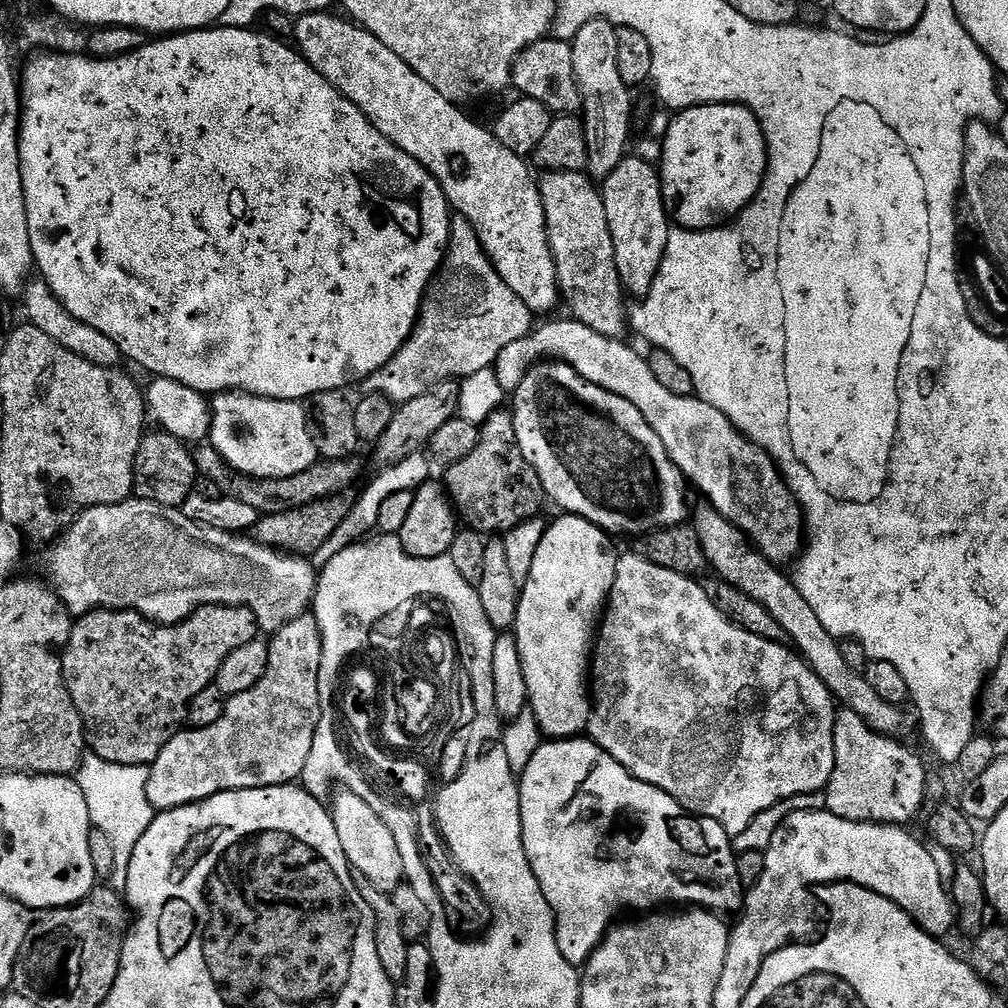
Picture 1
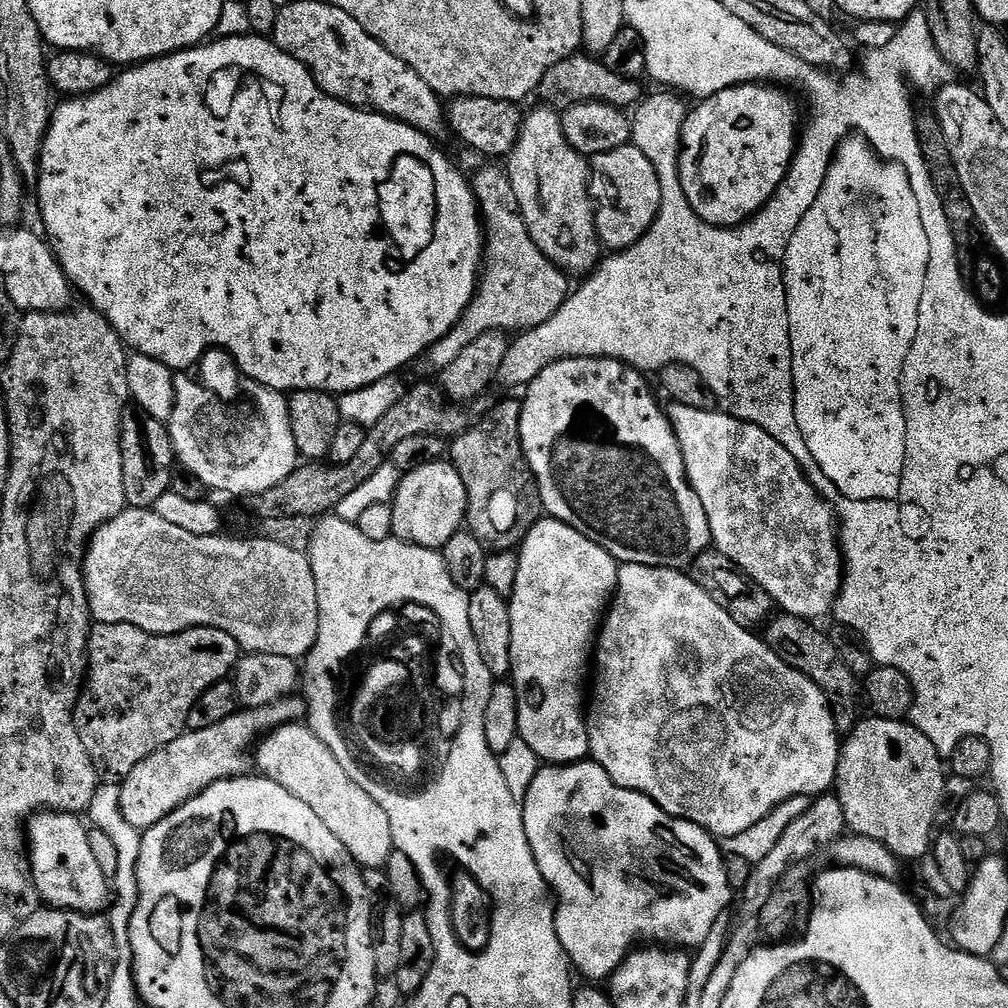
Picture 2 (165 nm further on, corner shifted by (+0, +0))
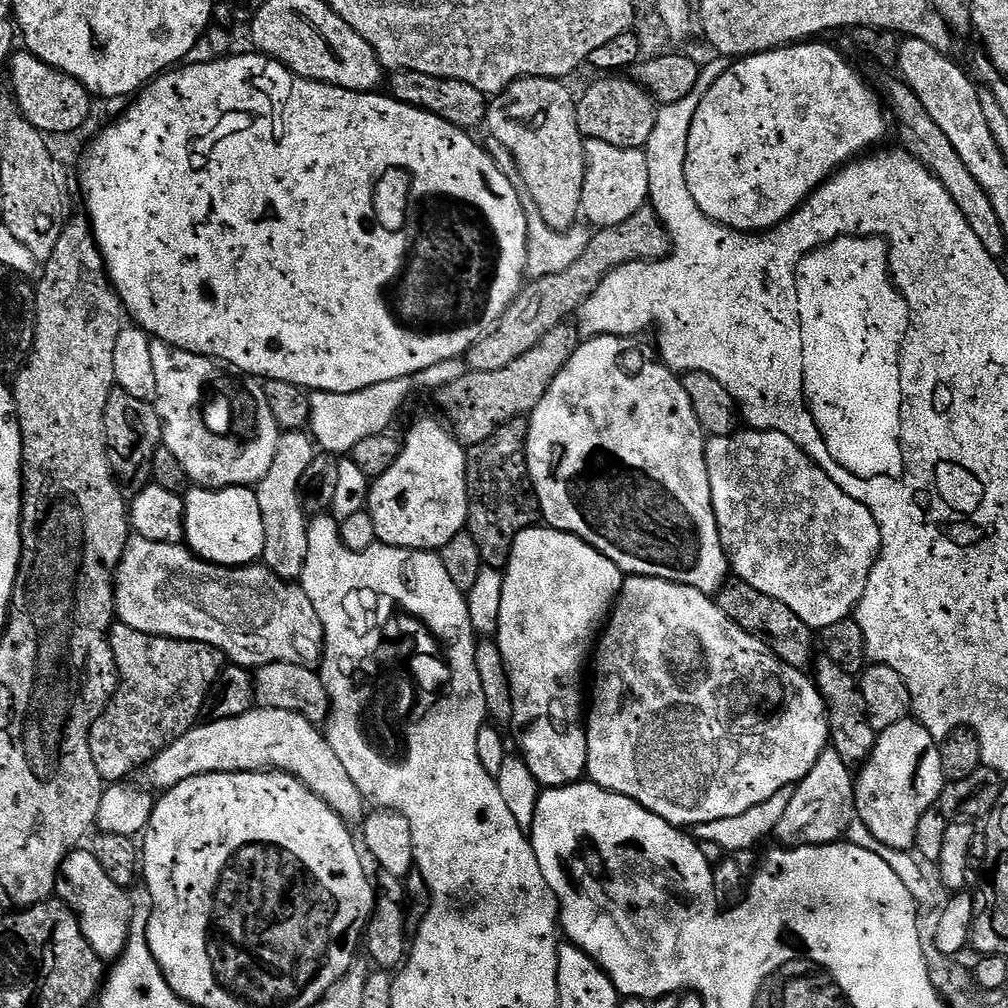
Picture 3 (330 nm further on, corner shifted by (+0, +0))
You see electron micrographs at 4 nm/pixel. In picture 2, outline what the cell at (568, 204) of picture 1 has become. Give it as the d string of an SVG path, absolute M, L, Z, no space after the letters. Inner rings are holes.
M547 106L537 107L523 117L518 142L506 157L506 171L534 246L563 272L584 278L602 259L590 191L590 164L566 142L560 112Z

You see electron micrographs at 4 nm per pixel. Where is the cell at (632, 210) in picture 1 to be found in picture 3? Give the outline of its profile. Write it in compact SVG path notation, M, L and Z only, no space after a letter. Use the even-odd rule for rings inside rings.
M585 139L582 216L593 229L618 226L649 203L650 170L647 154L638 148L610 146L610 142Z

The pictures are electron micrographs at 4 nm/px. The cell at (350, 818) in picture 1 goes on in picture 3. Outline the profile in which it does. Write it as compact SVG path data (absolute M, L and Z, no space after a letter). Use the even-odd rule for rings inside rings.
M254 706L238 718L197 723L182 738L163 748L146 765L153 789L167 790L186 778L211 772L258 772L279 770L297 776L312 792L321 796L346 822L363 821L366 796L360 785L346 774L346 766L330 746L327 735L302 714Z

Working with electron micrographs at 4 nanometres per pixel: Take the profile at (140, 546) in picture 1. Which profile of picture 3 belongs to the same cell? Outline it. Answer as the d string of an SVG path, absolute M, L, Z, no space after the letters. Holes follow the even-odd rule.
M133 535L129 539L116 571L116 620L146 634L209 644L224 653L233 665L249 670L274 662L312 668L319 665L324 654L324 627L314 602L306 598L299 583L278 578L260 562L227 568L200 559L183 543L154 542L145 536Z

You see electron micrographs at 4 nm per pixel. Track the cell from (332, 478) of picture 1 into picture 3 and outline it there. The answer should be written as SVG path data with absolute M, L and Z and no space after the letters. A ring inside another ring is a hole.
M563 322L554 326L532 350L502 369L489 372L469 370L464 378L439 389L440 404L448 411L447 423L461 444L471 446L486 442L486 438L490 438L498 426L506 426L506 422L532 413L538 402L542 402L542 394L550 390L550 382L558 378L558 370L566 366L582 342L579 331L570 325L571 323Z

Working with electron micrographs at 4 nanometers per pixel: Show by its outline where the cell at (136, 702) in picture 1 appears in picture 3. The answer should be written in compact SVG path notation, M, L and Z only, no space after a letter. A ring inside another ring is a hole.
M119 622L113 623L110 639L121 682L116 695L90 730L90 754L94 754L94 766L98 766L98 774L105 782L124 782L139 764L140 767L147 765L163 748L196 727L208 692L226 666L226 657L209 644L146 634Z

